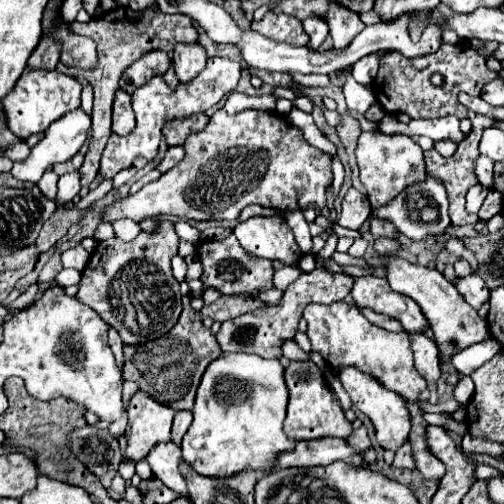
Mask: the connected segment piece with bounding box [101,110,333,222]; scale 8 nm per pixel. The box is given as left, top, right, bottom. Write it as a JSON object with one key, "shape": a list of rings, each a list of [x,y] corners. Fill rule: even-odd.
{"shape":[[[217,110],[211,116],[211,124],[203,132],[193,132],[185,144],[185,158],[175,164],[167,174],[161,174],[159,180],[149,182],[139,192],[119,198],[115,204],[107,206],[101,214],[103,222],[115,222],[119,218],[131,218],[141,222],[159,214],[173,214],[185,220],[237,220],[241,208],[249,204],[259,204],[275,210],[305,210],[309,206],[325,206],[325,190],[331,184],[331,156],[313,148],[303,138],[301,130],[289,126],[285,116],[277,112],[263,110],[243,110],[235,116],[229,116],[225,110]]]}

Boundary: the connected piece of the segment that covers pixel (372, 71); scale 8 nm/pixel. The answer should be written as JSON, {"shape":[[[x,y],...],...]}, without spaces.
{"shape":[[[377,52],[377,54],[369,54],[365,56],[363,60],[359,60],[355,66],[353,66],[353,78],[359,82],[359,84],[365,84],[365,86],[371,86],[375,76],[377,76],[377,68],[379,68],[379,60],[381,60],[383,52]]]}

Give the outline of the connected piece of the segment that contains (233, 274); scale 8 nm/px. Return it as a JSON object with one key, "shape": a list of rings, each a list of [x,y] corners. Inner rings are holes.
{"shape":[[[229,234],[223,240],[205,240],[197,244],[197,258],[203,264],[201,282],[203,288],[195,298],[201,298],[201,294],[207,288],[215,288],[221,294],[253,294],[259,288],[273,288],[273,262],[261,260],[257,256],[251,256],[247,250],[243,250],[233,234]]]}

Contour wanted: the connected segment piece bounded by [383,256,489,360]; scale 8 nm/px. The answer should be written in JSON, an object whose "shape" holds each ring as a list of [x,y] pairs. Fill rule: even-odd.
{"shape":[[[389,256],[385,260],[387,260],[387,262],[383,262],[383,266],[387,270],[385,278],[387,278],[391,290],[413,298],[421,306],[423,314],[427,316],[427,320],[431,324],[431,330],[435,334],[435,342],[439,346],[443,360],[447,360],[459,352],[457,342],[483,342],[489,338],[487,322],[477,314],[475,308],[471,308],[463,300],[463,296],[459,296],[455,286],[447,284],[445,276],[439,270],[427,268],[421,264],[411,264],[399,256]]]}

